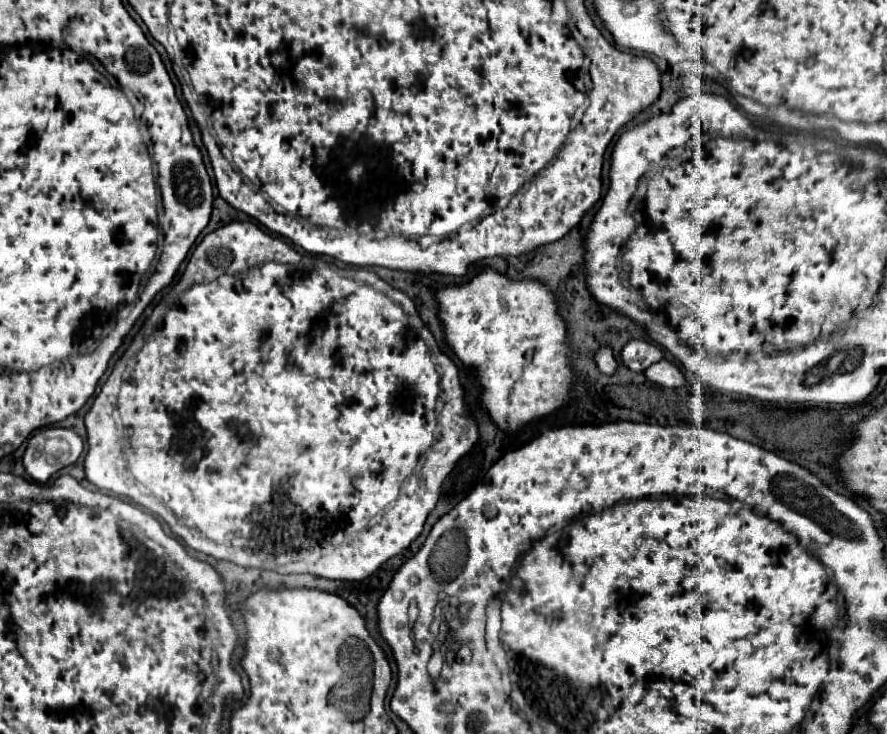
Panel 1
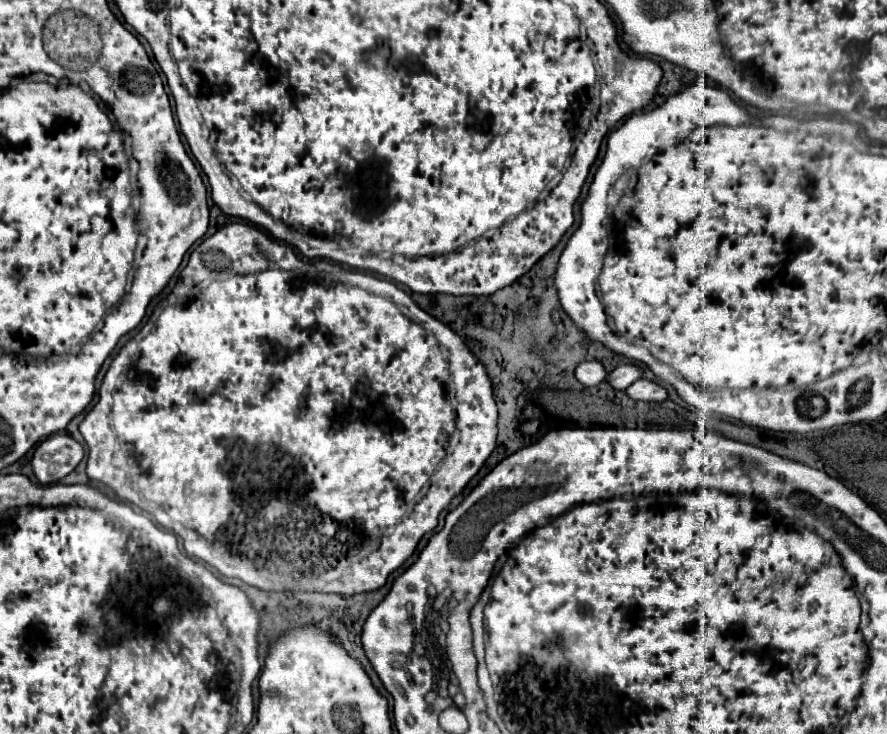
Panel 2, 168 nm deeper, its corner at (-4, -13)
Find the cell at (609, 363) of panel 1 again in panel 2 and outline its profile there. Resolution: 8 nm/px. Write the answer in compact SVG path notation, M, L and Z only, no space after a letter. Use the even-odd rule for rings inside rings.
M582 362L582 364L576 368L576 378L578 378L582 384L598 386L600 382L606 380L606 378L600 378L600 374L606 376L606 370L604 370L604 366L598 364L598 362Z

